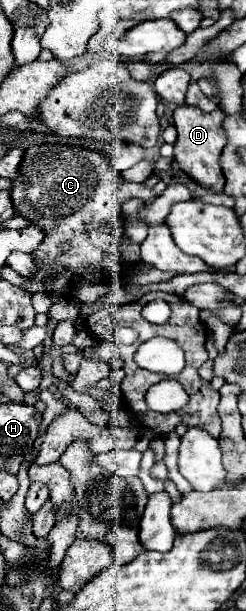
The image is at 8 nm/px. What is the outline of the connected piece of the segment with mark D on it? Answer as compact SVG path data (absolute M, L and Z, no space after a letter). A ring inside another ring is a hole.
M184 105L174 111L174 127L178 129L178 141L174 145L174 159L178 161L180 169L188 177L192 177L196 183L200 183L202 187L214 193L224 191L224 175L218 163L220 153L226 145L226 133L222 129L222 119L224 119L224 113L220 109L212 113L204 113L202 109Z

